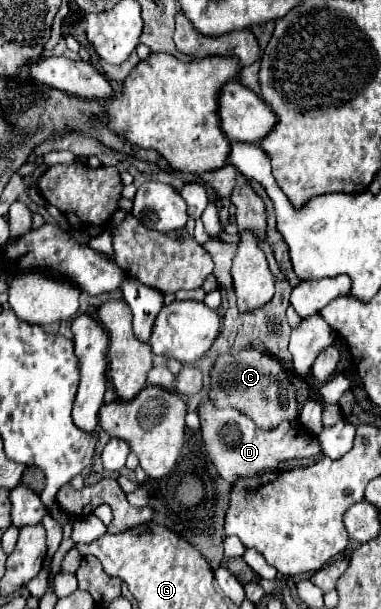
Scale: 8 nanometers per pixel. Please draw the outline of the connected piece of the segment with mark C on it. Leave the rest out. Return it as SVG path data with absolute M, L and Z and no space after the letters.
M257 349L219 357L211 371L211 381L215 381L215 385L209 397L217 409L233 407L243 415L249 415L249 419L253 419L253 423L257 423L257 427L265 431L275 429L283 419L293 421L297 417L295 387L289 383L285 369L279 361L271 359L269 355Z

